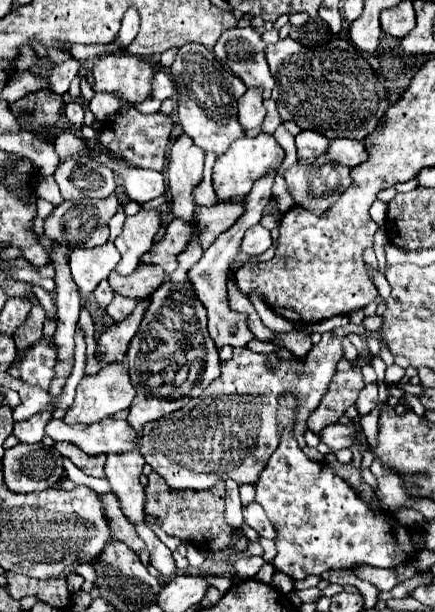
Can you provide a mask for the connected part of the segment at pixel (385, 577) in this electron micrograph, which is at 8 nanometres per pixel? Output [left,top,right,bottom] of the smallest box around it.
[355,567,397,591]

